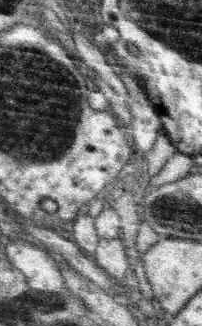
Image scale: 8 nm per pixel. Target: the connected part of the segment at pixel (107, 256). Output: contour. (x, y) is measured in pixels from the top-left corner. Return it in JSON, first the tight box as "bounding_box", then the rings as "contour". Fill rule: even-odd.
{"bounding_box":[94,236,131,290],"contour":[[[121,236],[112,240],[99,239],[94,252],[96,264],[109,274],[124,290],[128,290],[124,276],[131,266],[131,260],[124,252],[125,243]]]}

